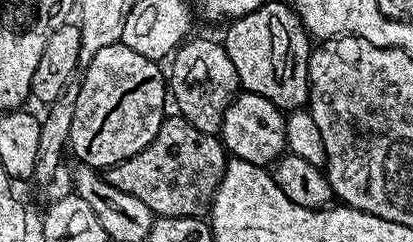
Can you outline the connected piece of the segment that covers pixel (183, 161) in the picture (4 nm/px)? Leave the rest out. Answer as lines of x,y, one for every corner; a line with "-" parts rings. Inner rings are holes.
168,117
146,149
107,168
106,178
110,185
138,197
138,201
146,201
153,216
200,217
212,206
212,198
224,176
225,162
226,148
217,136
194,129
182,118

